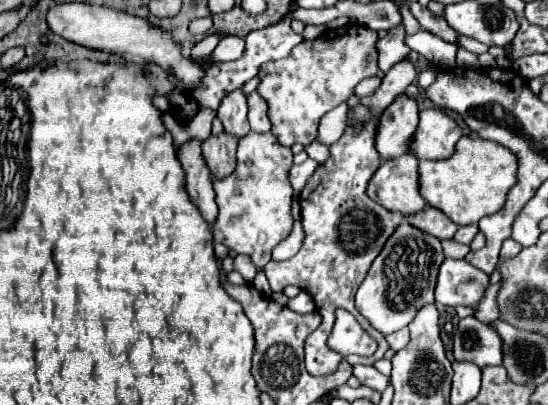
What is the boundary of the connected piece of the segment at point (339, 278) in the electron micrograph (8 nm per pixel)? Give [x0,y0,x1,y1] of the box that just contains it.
[265,104,401,376]

